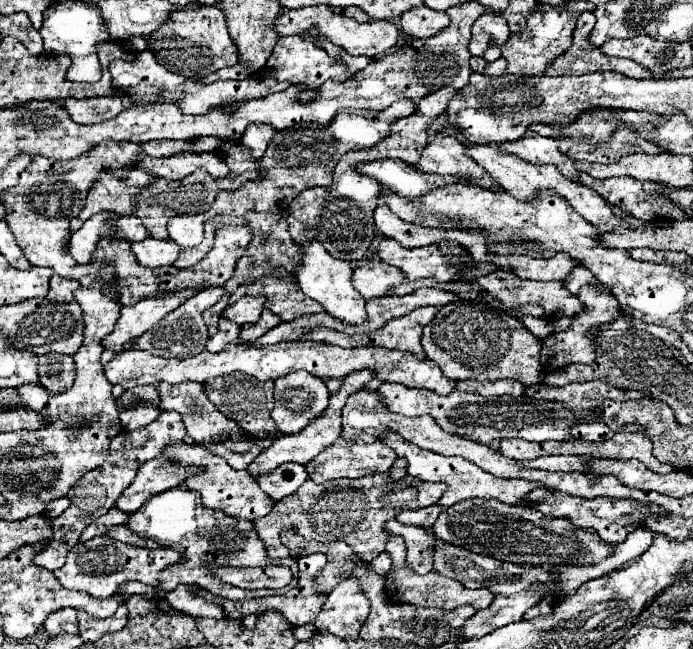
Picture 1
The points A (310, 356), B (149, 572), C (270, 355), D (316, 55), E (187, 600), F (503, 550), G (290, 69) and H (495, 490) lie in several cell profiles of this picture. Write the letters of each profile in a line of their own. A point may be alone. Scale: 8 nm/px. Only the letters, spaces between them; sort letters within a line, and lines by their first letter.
A C
B
D G
E
F
H

